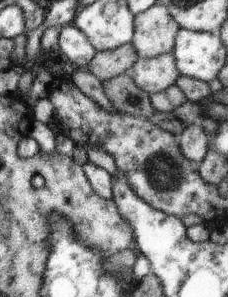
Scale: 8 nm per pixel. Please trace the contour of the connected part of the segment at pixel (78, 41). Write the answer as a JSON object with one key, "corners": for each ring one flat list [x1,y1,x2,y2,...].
{"corners":[[65,25,60,34,59,48,64,62,70,67,87,69,88,64,98,53,87,35,73,25]]}

